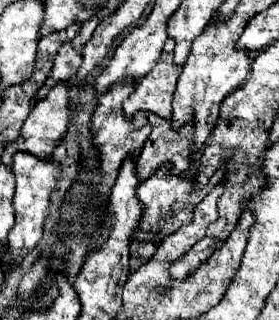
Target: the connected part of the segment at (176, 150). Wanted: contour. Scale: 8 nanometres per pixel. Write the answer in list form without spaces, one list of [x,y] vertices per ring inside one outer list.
[[[136,112],[132,124],[134,128],[142,128],[144,124],[152,126],[152,134],[138,156],[136,174],[140,180],[148,180],[164,164],[170,164],[172,174],[190,168],[192,158],[188,158],[188,144],[192,144],[192,128],[188,128],[188,124],[182,130],[174,130],[170,120],[160,120],[160,116],[152,116],[152,112]]]

